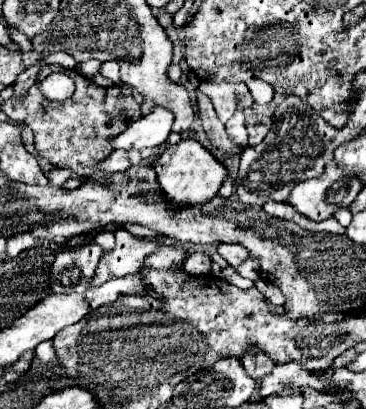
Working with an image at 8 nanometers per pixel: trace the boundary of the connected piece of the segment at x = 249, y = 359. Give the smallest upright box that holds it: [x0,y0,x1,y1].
[242,352,274,384]

